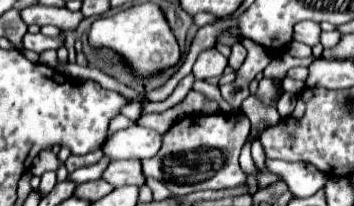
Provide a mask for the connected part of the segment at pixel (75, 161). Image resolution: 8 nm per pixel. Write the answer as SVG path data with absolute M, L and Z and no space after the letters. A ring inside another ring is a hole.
M97 149L97 151L93 151L93 153L87 153L87 155L69 155L69 159L65 161L65 167L67 167L69 173L73 173L73 171L79 169L79 167L85 167L85 165L93 165L93 163L97 163L101 157L103 157L101 149Z

